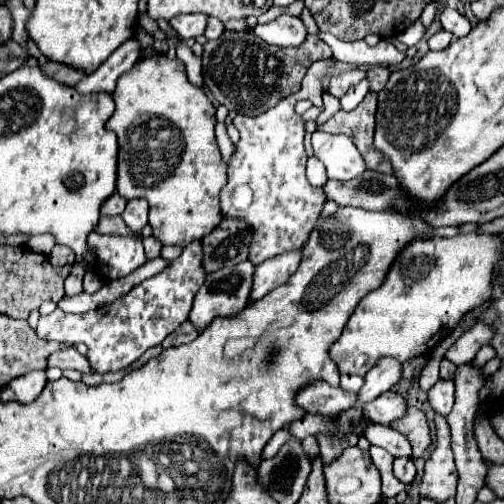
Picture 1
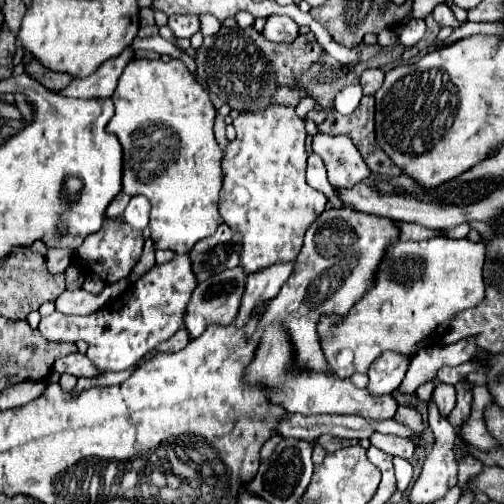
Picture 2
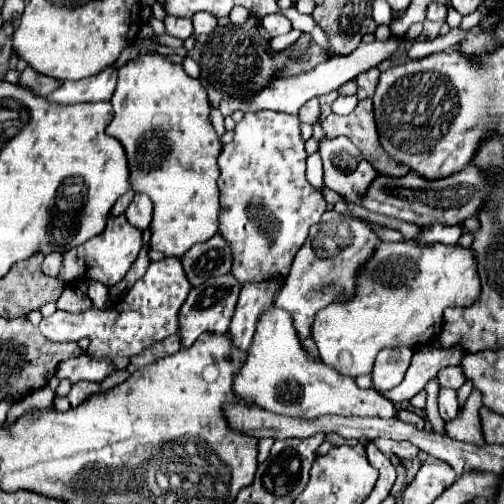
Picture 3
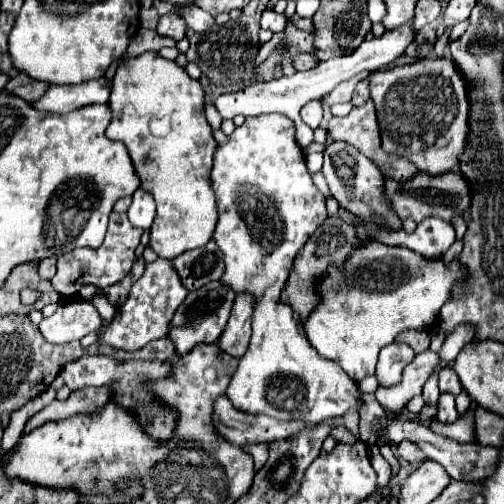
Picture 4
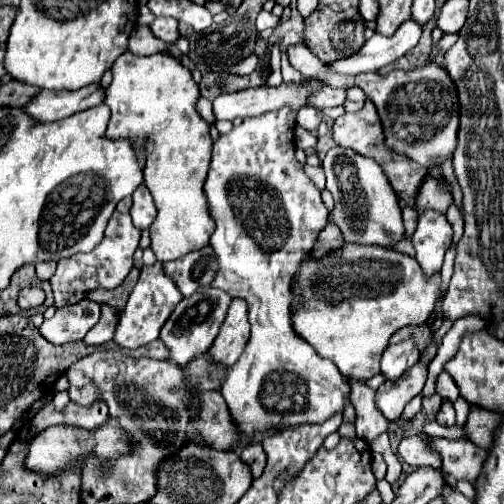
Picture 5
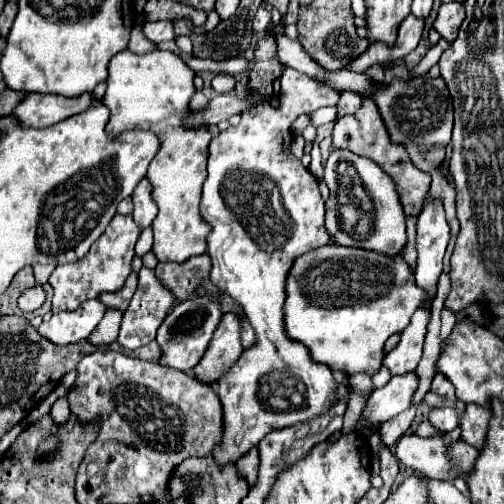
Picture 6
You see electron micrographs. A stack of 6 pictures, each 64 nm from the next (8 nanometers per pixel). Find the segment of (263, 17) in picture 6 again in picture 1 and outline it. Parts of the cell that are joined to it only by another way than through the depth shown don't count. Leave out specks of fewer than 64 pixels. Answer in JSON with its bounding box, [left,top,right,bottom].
[252,16,308,46]

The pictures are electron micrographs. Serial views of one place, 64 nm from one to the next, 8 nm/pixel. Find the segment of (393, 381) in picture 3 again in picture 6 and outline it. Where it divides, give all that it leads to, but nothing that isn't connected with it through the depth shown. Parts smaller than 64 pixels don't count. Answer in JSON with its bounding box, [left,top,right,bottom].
[382,308,430,376]

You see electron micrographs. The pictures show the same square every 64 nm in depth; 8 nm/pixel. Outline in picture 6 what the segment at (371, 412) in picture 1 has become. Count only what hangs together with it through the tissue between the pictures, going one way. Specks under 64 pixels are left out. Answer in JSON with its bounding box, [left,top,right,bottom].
[200,66,340,464]

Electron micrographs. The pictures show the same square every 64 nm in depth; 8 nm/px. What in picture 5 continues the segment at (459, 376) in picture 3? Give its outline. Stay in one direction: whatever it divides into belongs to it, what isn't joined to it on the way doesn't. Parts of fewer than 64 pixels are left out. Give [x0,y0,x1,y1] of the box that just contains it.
[436,372,460,402]

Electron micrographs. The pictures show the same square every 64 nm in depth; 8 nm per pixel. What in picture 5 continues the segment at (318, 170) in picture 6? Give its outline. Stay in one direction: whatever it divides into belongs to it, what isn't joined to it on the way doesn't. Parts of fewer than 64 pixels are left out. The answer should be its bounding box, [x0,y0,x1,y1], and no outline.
[294,126,318,150]

